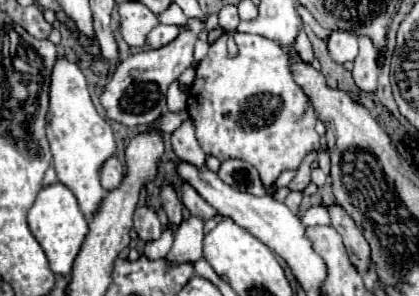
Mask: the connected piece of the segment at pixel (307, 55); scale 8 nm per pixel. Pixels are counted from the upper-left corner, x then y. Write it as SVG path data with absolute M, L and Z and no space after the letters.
M301 25L301 31L299 31L299 35L297 35L297 39L295 39L295 51L299 53L299 57L303 59L303 61L313 61L313 49L311 49L311 41L309 41L309 37L307 37L307 33L305 33L305 27Z

